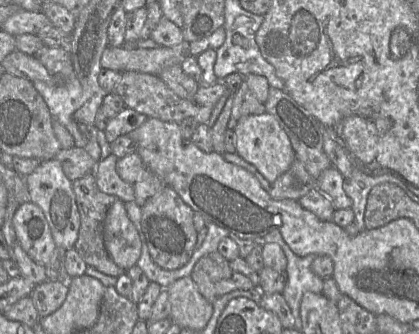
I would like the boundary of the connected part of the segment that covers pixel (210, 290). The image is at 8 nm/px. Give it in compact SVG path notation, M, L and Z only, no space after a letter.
M218 251L208 253L195 264L190 277L201 295L211 304L234 290L251 290L254 282L234 271Z

